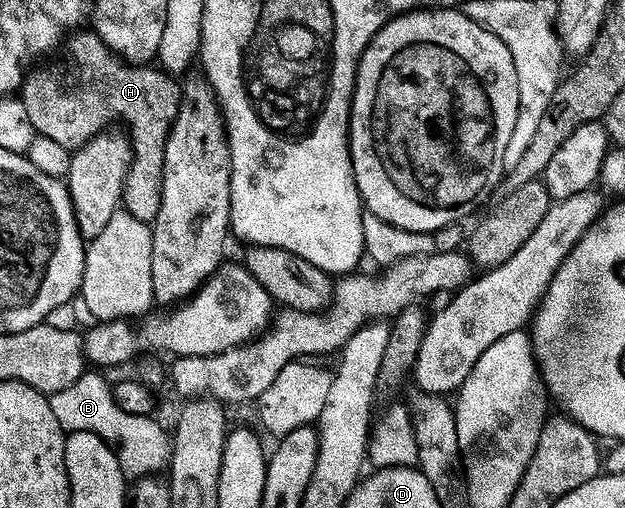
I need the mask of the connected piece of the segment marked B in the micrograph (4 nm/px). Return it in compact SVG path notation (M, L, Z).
M85 371L75 383L48 397L54 419L68 433L90 431L116 450L116 458L125 478L148 479L165 468L170 460L170 437L153 418L148 415L130 415L118 407L112 394L112 385L99 372Z

